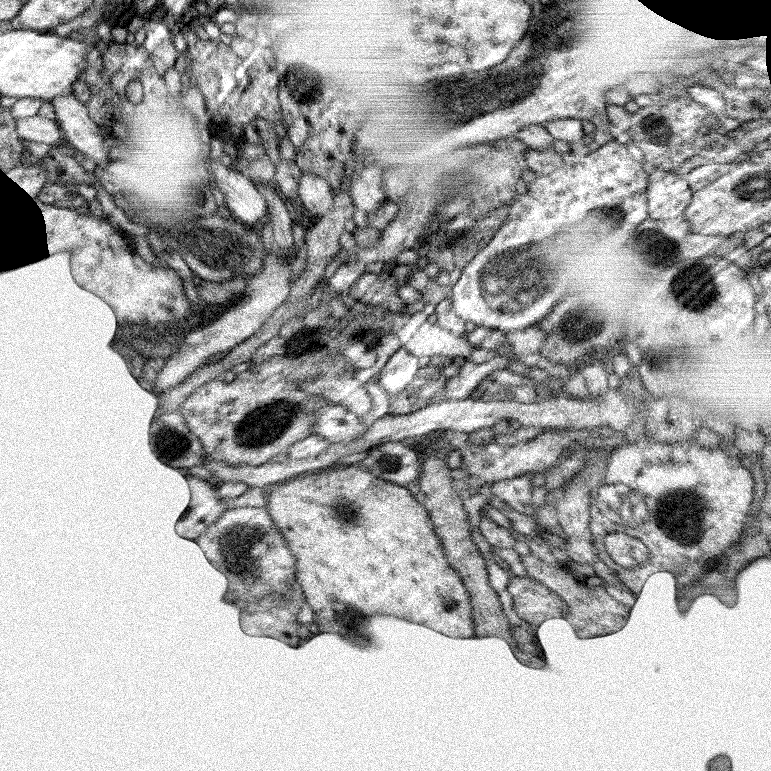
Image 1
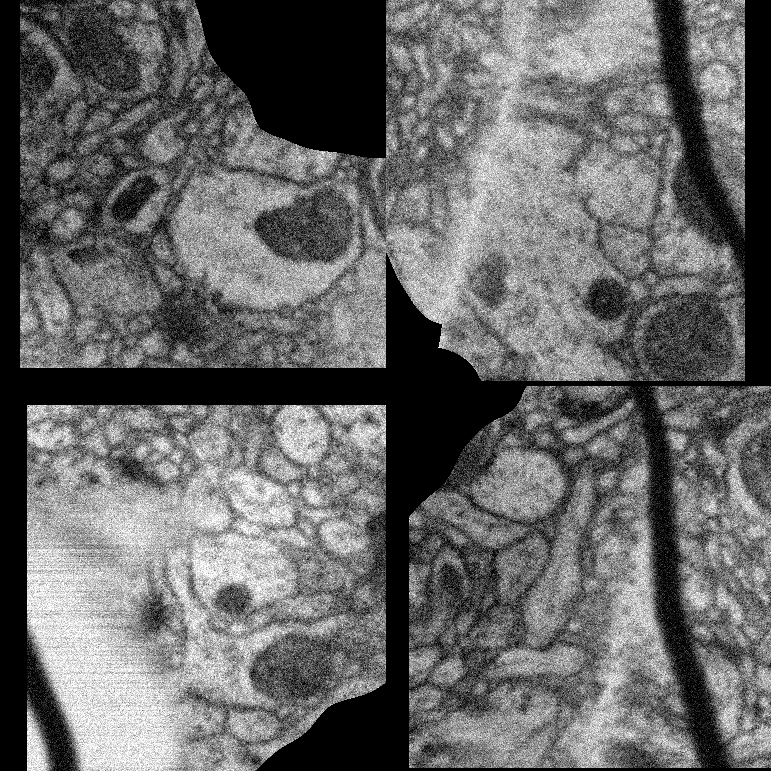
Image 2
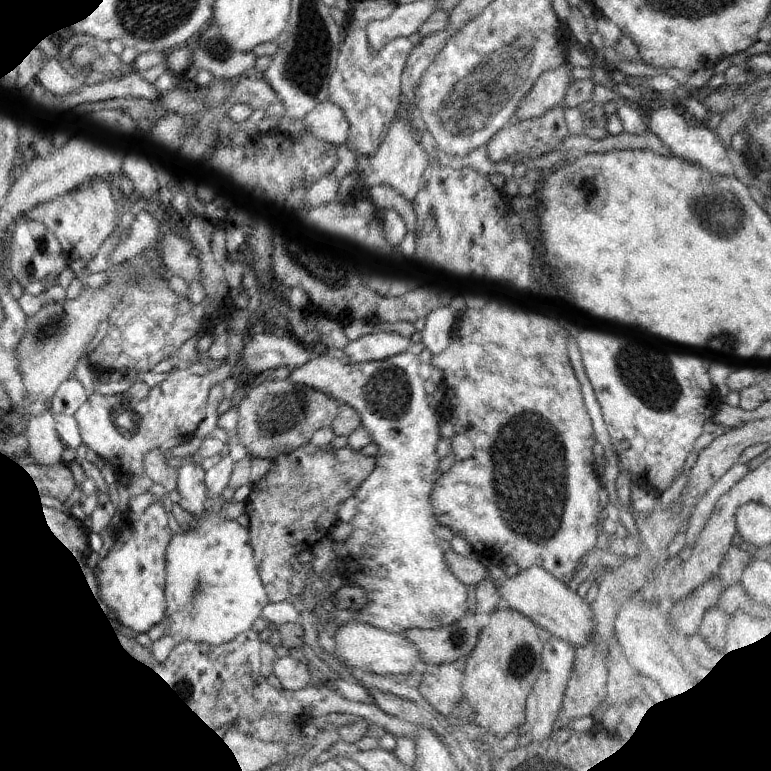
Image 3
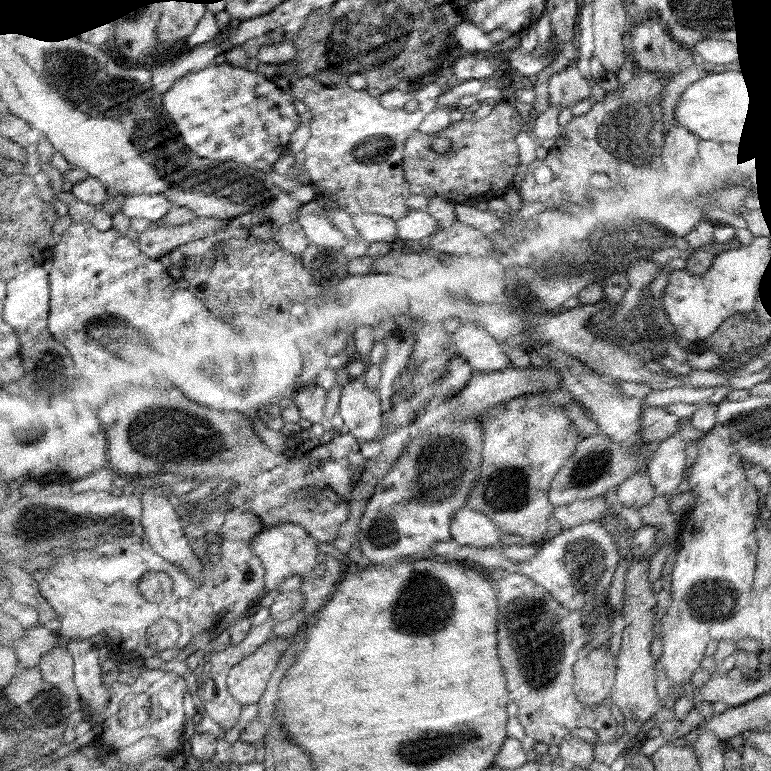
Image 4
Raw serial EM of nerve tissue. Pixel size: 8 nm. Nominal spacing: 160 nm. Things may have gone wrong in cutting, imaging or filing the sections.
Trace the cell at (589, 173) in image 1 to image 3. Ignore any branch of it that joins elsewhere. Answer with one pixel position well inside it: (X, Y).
(414, 589)

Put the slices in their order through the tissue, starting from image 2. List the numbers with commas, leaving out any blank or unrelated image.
2, 3, 4, 1

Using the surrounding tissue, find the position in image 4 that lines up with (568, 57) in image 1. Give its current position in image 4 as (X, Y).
(130, 135)

